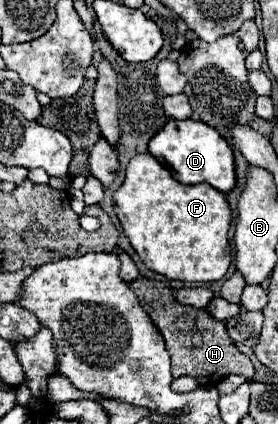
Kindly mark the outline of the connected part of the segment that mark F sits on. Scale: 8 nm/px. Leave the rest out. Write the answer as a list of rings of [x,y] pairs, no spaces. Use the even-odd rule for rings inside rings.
[[[142,154],[128,162],[126,180],[120,186],[120,190],[114,192],[114,206],[126,238],[150,270],[170,280],[182,282],[216,282],[222,280],[228,272],[232,262],[232,252],[228,244],[232,210],[228,206],[226,196],[214,190],[210,184],[180,184],[178,180],[174,180],[170,170],[164,168],[156,158],[152,158],[150,154]]]

